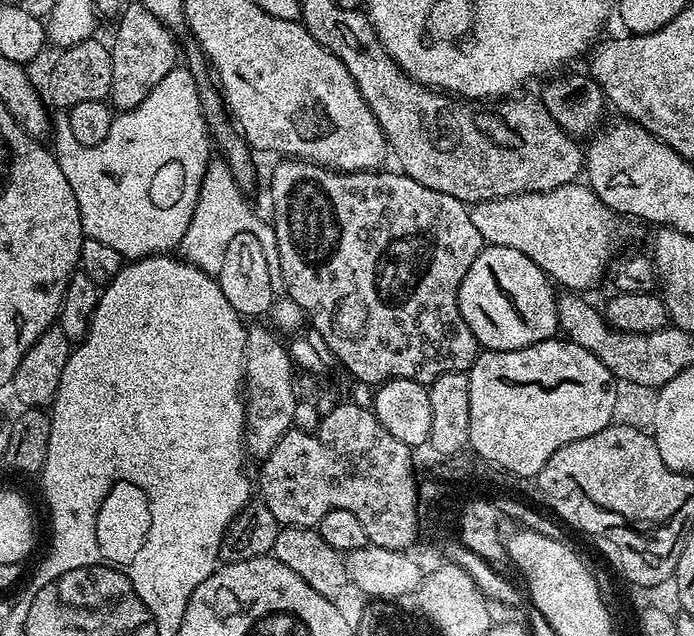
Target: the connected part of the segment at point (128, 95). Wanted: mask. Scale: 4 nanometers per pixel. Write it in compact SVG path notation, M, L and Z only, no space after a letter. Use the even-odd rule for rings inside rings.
M137 2L127 5L119 13L120 25L116 28L116 37L110 40L112 50L112 65L110 66L110 103L113 109L127 110L136 108L170 74L170 70L177 67L176 40L174 32L163 22L146 10Z

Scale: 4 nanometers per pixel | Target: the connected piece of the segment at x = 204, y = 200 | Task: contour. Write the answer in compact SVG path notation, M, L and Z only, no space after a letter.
M209 163L208 172L204 175L198 194L198 202L194 206L194 214L190 218L190 226L182 238L178 252L189 264L198 266L211 276L218 276L226 246L242 231L253 231L252 223L255 222L256 216L248 209L248 204L240 193L241 189L226 163Z

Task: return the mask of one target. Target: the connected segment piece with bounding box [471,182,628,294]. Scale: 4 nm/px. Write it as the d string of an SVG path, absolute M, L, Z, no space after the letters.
M584 182L558 186L549 192L528 192L522 199L507 196L483 200L471 209L471 214L474 226L478 226L478 234L482 234L485 245L510 246L510 250L519 250L521 254L526 254L526 258L533 260L550 280L557 285L562 284L563 289L579 294L584 292L583 288L592 288L603 278L604 271L607 268L609 271L617 255L615 252L628 240L628 228L623 224L625 221L607 208L599 200L598 194L592 192Z

